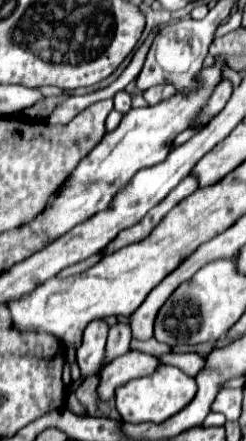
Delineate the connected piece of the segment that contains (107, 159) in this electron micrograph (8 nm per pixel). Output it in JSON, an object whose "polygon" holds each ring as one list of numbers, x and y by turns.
{"polygon":[[216,57,214,67,202,69,202,77,198,77,202,81,202,89,198,89,198,93,190,93,188,97,176,93,168,101,162,101,154,107,132,109,130,113,126,113,118,129,106,133,104,139,88,153,88,157,80,161,80,165,66,179,58,199,42,213,38,227,44,233,44,237,48,241,54,241,62,233,66,233,66,229,72,229,74,225,86,221,86,217,92,217,94,213,106,209,106,205,110,205,110,201,114,199,114,193,118,193,118,189,122,189,122,185,126,185,126,181,130,181,130,177,134,177,138,169,164,161,170,153,174,137,186,127,190,127,190,121,198,115,198,109,202,109,202,103,206,103,210,93,214,91,214,85,222,81,220,69,224,65,226,63,220,57]]}

